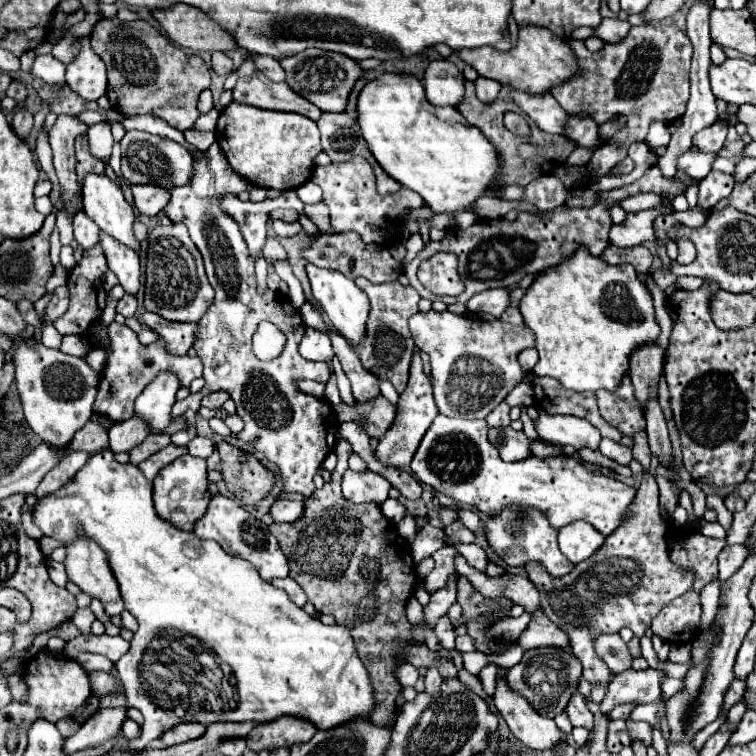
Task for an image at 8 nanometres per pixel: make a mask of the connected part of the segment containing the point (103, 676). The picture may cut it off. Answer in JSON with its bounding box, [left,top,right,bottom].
[89,671,121,697]

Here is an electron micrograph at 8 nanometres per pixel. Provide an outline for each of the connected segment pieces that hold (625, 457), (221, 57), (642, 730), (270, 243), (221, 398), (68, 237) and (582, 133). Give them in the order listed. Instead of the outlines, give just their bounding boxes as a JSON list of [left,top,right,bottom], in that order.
[[599,439,631,465],[211,51,233,75],[627,721,653,747],[263,237,287,263],[201,391,229,409],[57,211,73,245],[565,115,601,151]]

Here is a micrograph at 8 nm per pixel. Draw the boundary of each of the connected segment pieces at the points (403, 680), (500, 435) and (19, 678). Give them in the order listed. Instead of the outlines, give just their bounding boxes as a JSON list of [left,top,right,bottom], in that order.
[[395,663,419,687],[489,427,531,461],[7,675,27,701]]

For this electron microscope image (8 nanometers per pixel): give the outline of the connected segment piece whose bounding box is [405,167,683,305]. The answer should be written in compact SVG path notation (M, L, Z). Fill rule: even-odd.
M651 167L645 171L641 179L637 179L631 185L611 189L611 191L601 191L599 193L599 203L591 209L569 209L569 207L559 207L553 211L547 211L543 215L531 215L531 213L519 213L515 221L507 219L479 219L473 227L469 229L459 229L459 227L449 227L445 231L445 237L441 241L431 241L423 251L417 253L417 257L405 267L405 275L409 277L411 285L419 291L421 297L425 299L441 299L447 305L449 303L467 303L473 295L493 289L493 287L511 287L517 285L525 275L531 273L541 273L547 267L553 267L561 263L563 259L571 257L579 247L587 247L587 251L593 257L599 257L603 249L609 245L609 229L611 229L611 217L609 209L619 203L621 199L627 199L637 193L667 193L671 197L683 193L683 185L673 177L673 179L661 179L661 171L657 167ZM437 251L451 251L459 259L459 277L465 283L465 291L459 297L435 297L429 293L417 279L417 269L419 265L433 257Z

